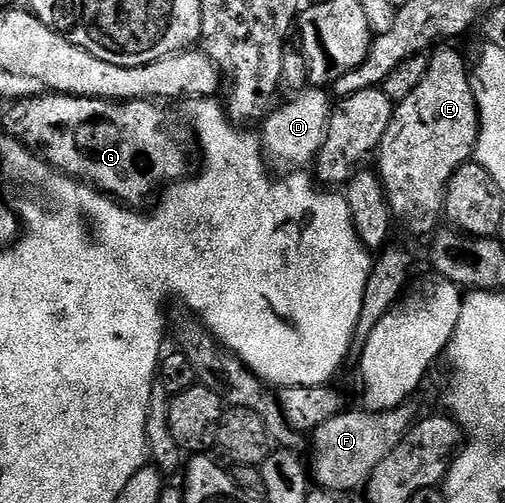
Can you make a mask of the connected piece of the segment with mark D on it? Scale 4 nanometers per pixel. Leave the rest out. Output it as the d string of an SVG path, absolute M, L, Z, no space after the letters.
M308 86L297 91L293 100L288 100L280 109L269 111L263 121L262 147L269 157L288 166L308 166L317 159L328 133L328 123L332 117L334 100L327 96L320 86Z

